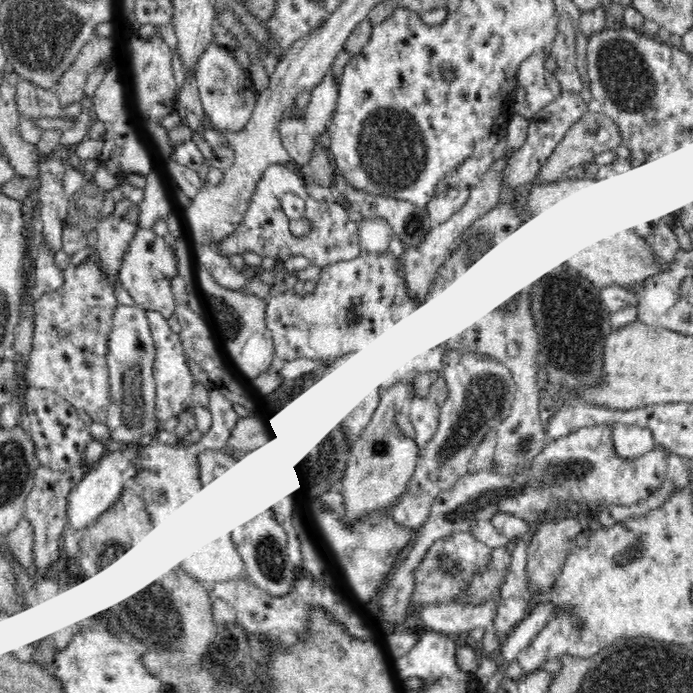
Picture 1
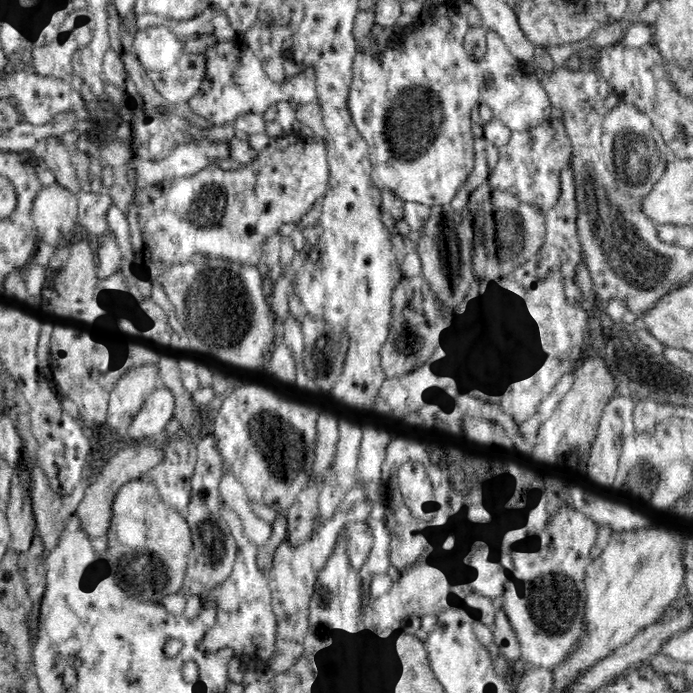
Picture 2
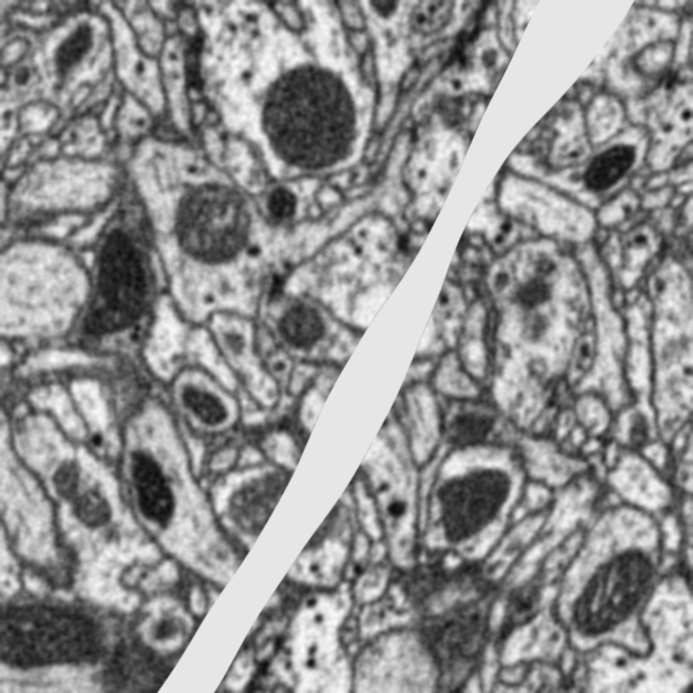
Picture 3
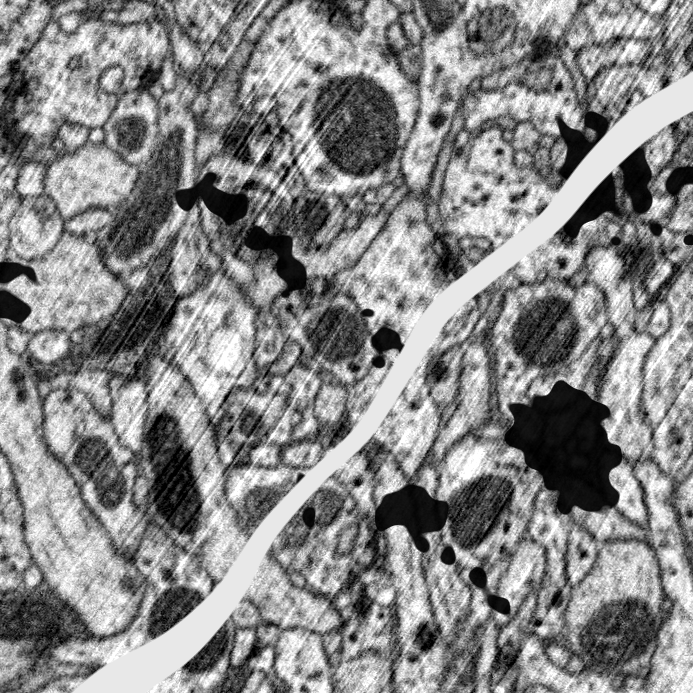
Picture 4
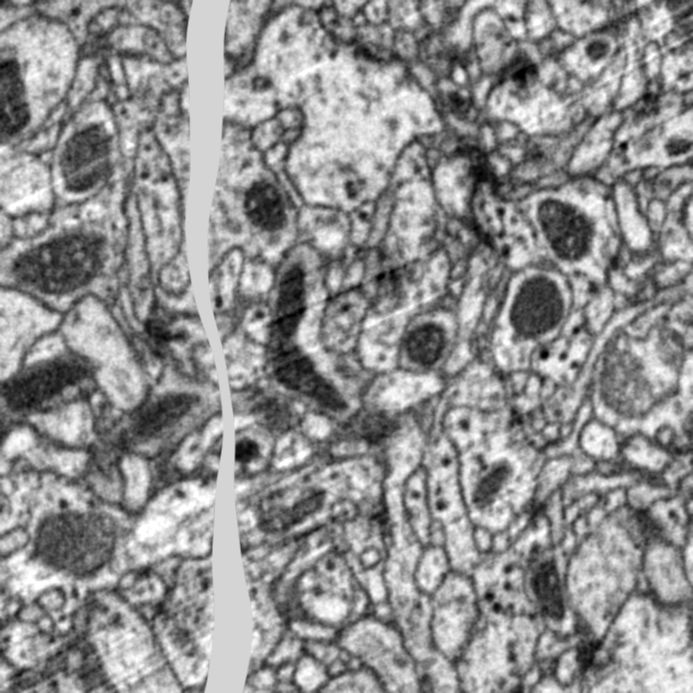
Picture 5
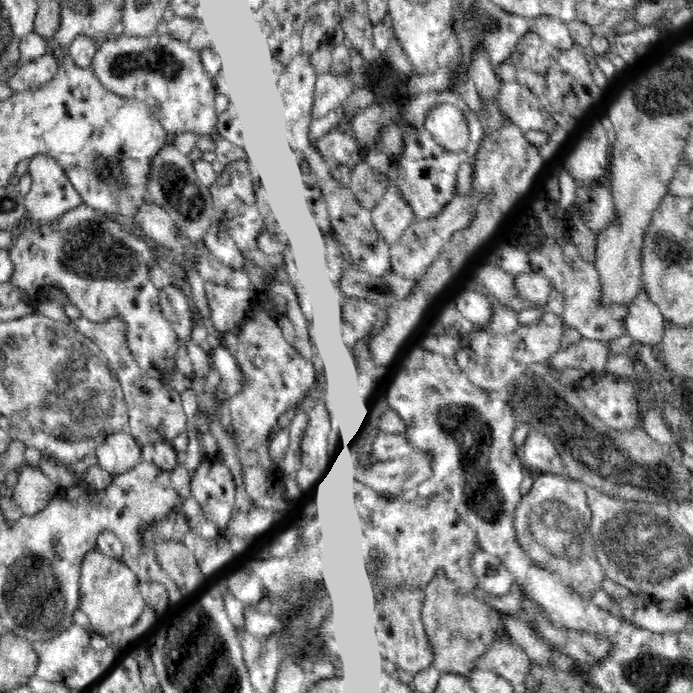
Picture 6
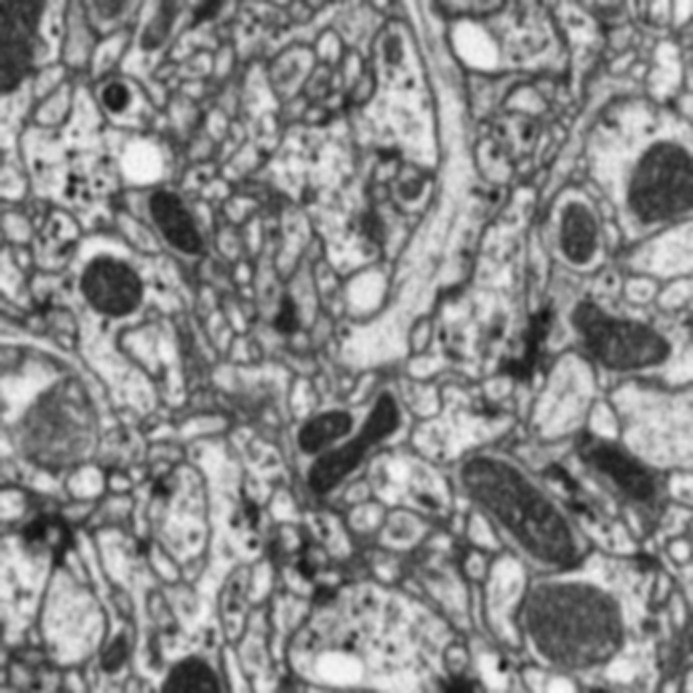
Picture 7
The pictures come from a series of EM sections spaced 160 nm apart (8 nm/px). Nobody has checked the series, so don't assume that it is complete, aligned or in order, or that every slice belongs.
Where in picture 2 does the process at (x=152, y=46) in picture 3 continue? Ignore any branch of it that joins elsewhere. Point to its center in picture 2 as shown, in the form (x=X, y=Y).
(x=550, y=18)

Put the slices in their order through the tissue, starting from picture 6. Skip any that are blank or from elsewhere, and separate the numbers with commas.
6, 7, 5, 2, 4, 3, 1

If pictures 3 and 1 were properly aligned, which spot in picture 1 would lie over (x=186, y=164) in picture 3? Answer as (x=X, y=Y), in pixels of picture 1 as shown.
(x=506, y=195)

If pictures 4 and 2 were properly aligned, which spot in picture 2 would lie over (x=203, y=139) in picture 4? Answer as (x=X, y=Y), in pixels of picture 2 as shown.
(x=558, y=157)

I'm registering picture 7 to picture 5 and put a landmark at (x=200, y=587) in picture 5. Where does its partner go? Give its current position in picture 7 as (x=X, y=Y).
(x=437, y=653)

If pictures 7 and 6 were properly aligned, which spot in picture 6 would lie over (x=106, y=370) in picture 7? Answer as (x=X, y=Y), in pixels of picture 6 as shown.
(x=118, y=338)

